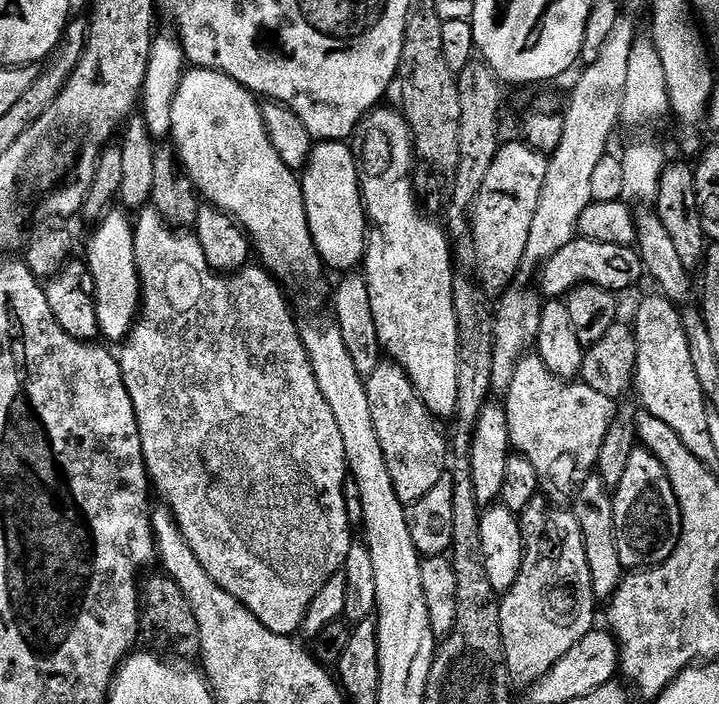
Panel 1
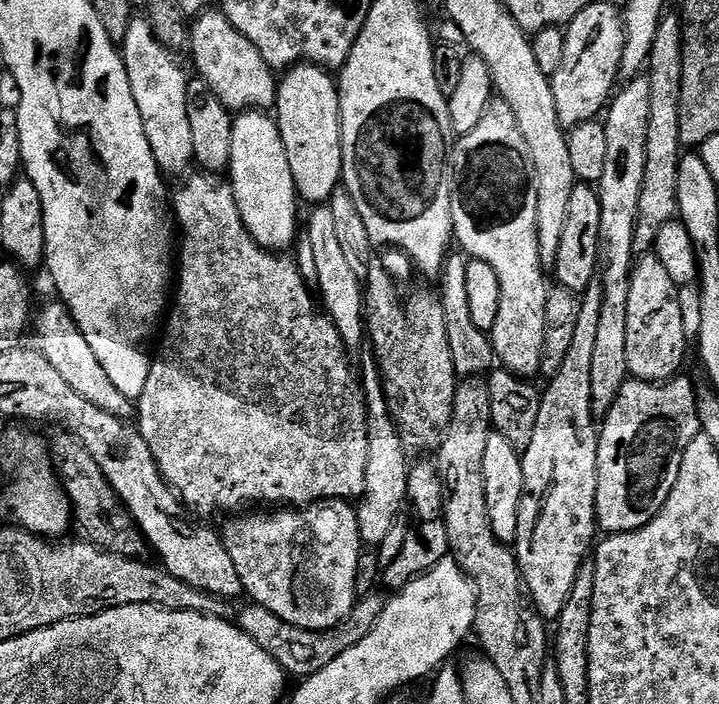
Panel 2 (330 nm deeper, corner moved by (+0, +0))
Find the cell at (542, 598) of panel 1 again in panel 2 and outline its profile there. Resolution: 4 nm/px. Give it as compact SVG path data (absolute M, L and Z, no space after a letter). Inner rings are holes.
M593 282L588 291L583 293L578 310L578 327L574 330L574 342L570 345L566 359L562 361L562 370L551 376L547 381L548 389L543 389L538 406L538 423L534 426L534 439L523 452L528 457L528 464L522 461L522 474L528 472L528 496L522 494L520 499L524 504L524 516L518 516L518 534L514 545L516 565L520 568L520 576L524 580L533 608L548 622L554 622L562 614L566 607L566 598L570 598L570 590L574 590L574 578L578 578L578 570L589 559L590 549L598 536L596 491L600 433L598 418L592 412L590 373L601 315L602 286Z

